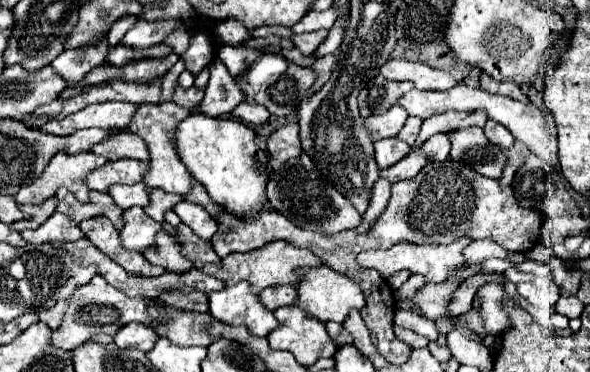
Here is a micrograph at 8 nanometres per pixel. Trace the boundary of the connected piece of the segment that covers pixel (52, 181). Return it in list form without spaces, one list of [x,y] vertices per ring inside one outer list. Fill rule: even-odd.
[[[58,152],[50,164],[44,168],[42,176],[36,178],[30,186],[24,186],[16,194],[16,202],[20,204],[40,204],[56,194],[60,186],[68,188],[78,200],[88,200],[88,188],[86,188],[86,172],[92,172],[100,164],[106,164],[106,158],[96,156],[92,152],[80,152],[80,154],[66,154]]]

